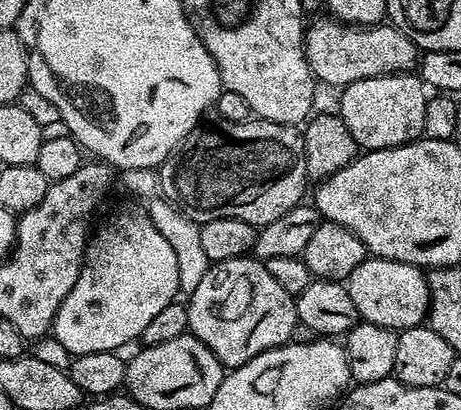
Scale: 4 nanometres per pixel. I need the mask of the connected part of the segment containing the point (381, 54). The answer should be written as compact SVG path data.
M333 16L320 17L315 17L315 22L311 26L309 23L304 30L306 59L319 83L341 88L356 80L405 74L419 65L418 47L392 24L352 26L339 22Z

